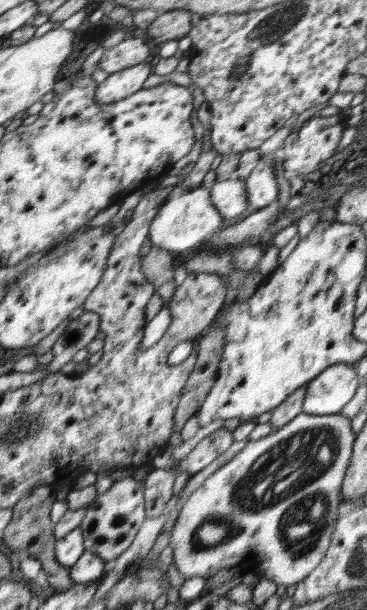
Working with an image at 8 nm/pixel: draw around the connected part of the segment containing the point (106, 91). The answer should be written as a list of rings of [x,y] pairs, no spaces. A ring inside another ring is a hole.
[[[144,62],[107,75],[106,80],[96,87],[94,102],[112,104],[138,92],[152,74],[150,69],[150,62]]]

